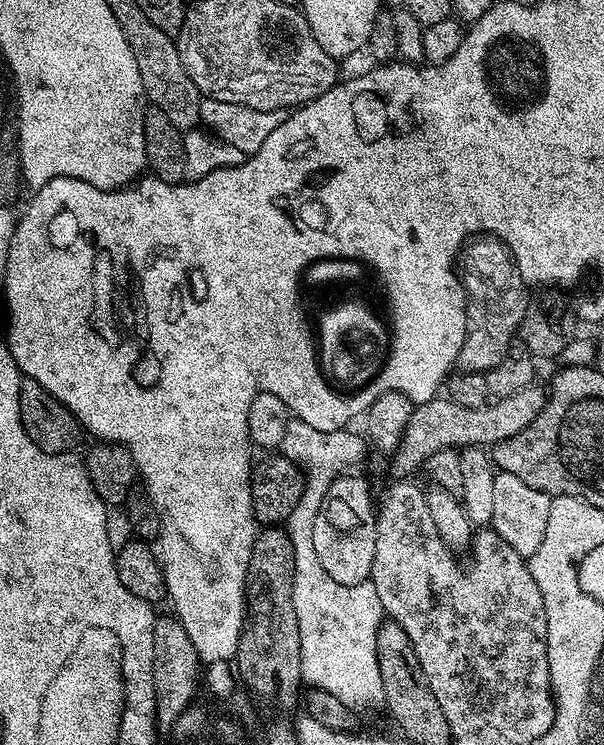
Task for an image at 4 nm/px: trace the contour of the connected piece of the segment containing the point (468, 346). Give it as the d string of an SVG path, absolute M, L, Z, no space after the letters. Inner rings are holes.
M476 238L469 241L461 251L461 266L460 281L465 292L467 334L464 335L456 364L461 371L486 374L497 369L501 361L507 359L510 342L515 339L522 318L530 310L530 303L528 304L529 289L510 263L507 249L504 248L501 241L495 238Z

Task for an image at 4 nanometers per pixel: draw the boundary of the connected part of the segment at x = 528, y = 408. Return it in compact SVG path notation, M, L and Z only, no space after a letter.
M529 386L518 390L518 394L501 396L493 399L481 408L463 408L447 398L428 400L425 404L417 404L410 414L410 422L406 422L406 434L402 434L402 442L396 451L391 453L391 475L396 478L408 478L412 471L423 469L430 454L438 454L438 450L447 448L484 448L501 444L506 438L514 438L544 408L545 389Z

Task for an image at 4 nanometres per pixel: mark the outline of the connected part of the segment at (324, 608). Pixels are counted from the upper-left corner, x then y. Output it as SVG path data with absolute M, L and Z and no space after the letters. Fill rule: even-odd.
M292 418L286 426L286 438L282 438L278 448L304 474L302 498L298 498L298 506L294 506L286 521L286 531L294 546L292 597L302 642L302 680L305 685L326 690L344 704L363 710L384 703L382 674L378 670L378 630L385 623L386 613L371 582L354 586L334 582L314 554L314 518L322 510L326 490L347 469L347 464L359 460L360 464L366 456L365 437L352 431L314 430L305 420Z

